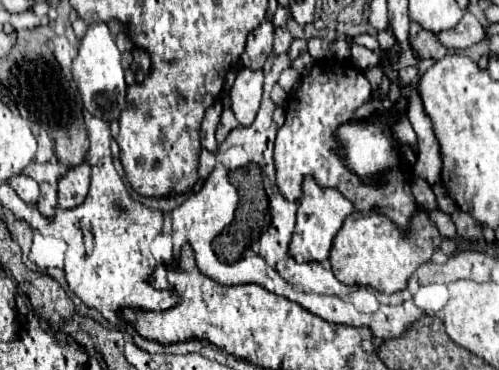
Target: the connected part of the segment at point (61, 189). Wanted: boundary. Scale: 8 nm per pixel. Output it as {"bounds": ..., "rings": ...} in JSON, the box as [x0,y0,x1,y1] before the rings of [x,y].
{"bounds":[58,162,90,208],"rings":[[[84,162],[70,168],[58,182],[58,204],[60,208],[80,206],[90,188],[90,166]]]}

